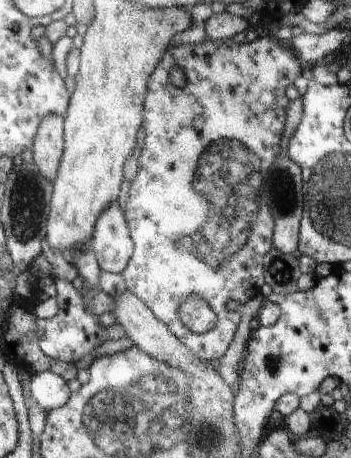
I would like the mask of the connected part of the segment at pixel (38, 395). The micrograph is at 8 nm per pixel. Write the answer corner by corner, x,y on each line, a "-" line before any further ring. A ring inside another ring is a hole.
56,372
34,374
29,380
31,399
46,412
61,408
69,402
68,384

